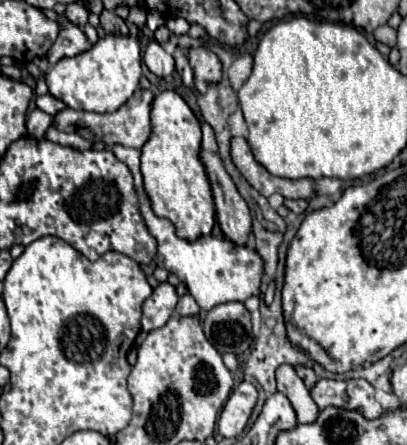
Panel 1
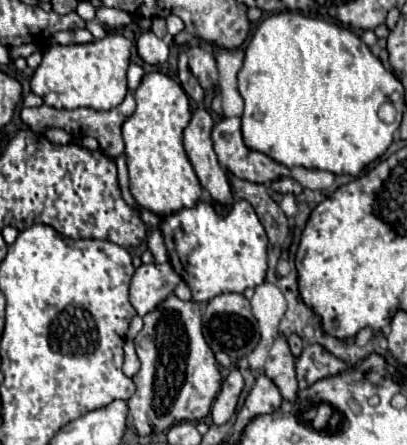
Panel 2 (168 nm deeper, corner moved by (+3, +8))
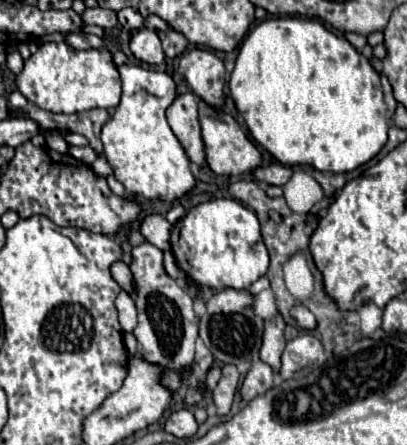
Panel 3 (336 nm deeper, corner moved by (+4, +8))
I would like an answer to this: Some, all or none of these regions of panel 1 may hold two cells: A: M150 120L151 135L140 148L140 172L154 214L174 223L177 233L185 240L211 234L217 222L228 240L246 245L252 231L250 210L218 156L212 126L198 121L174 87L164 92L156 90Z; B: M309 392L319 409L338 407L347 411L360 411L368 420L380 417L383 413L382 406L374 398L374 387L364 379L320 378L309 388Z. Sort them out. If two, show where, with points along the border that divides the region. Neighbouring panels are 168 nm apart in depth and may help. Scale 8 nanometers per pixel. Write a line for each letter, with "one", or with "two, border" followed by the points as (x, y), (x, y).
A: two, border (201, 123), (199, 160), (211, 189), (217, 221)
B: one

